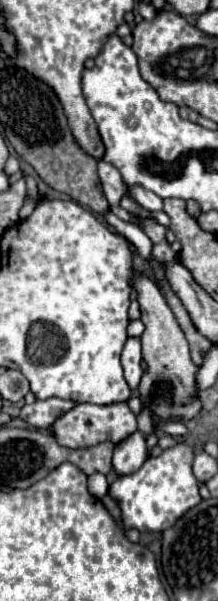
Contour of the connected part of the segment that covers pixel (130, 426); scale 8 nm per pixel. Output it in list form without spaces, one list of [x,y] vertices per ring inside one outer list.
[[[127,402],[97,406],[97,404],[79,404],[71,412],[65,412],[55,424],[55,438],[59,444],[67,448],[87,448],[91,444],[99,444],[103,440],[111,440],[119,444],[119,440],[127,438],[131,432],[137,430],[137,416],[127,408]]]

